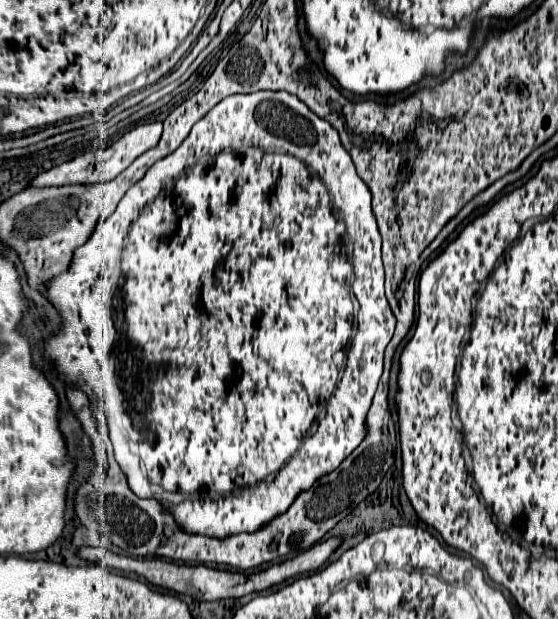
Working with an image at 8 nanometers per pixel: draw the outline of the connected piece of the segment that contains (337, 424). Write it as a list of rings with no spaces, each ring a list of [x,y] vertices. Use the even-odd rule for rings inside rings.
[[[256,91],[246,95],[230,95],[222,99],[214,109],[210,109],[192,127],[190,135],[182,141],[182,145],[174,153],[156,161],[146,171],[146,175],[134,187],[128,189],[128,193],[118,203],[118,209],[98,223],[98,227],[94,229],[86,245],[80,245],[74,251],[74,261],[70,263],[70,269],[66,273],[54,275],[44,283],[46,291],[54,291],[52,301],[56,303],[56,277],[62,277],[62,311],[60,311],[62,333],[54,333],[42,341],[42,355],[55,367],[64,383],[68,377],[68,385],[84,391],[90,399],[94,393],[92,365],[96,357],[88,343],[86,331],[88,331],[88,325],[92,325],[92,319],[96,317],[84,317],[84,313],[92,311],[94,307],[90,303],[92,297],[96,295],[92,291],[94,283],[100,283],[104,293],[112,292],[114,309],[122,309],[124,319],[122,319],[122,329],[118,325],[118,343],[122,343],[122,351],[126,351],[126,359],[122,359],[122,367],[114,367],[114,375],[102,375],[104,393],[96,393],[96,395],[106,397],[108,413],[116,411],[116,419],[114,419],[116,425],[122,425],[122,407],[124,407],[124,415],[126,415],[124,427],[130,439],[138,443],[138,451],[136,449],[116,451],[116,461],[126,475],[128,487],[142,499],[150,499],[150,497],[158,499],[162,509],[166,509],[178,521],[178,525],[186,529],[186,533],[198,533],[198,535],[216,537],[216,539],[226,539],[238,533],[256,533],[258,529],[262,529],[262,525],[270,523],[270,519],[278,517],[278,513],[286,513],[286,509],[294,503],[294,497],[310,489],[314,481],[318,481],[318,477],[332,473],[366,437],[366,413],[372,405],[372,397],[376,393],[376,387],[384,369],[384,349],[390,343],[396,327],[396,317],[384,295],[384,267],[380,259],[382,237],[370,207],[370,199],[372,199],[370,189],[358,177],[350,153],[340,143],[338,131],[328,121],[312,113],[298,97],[286,91]],[[346,233],[354,241],[354,265],[348,259],[348,255],[342,253],[342,247],[344,247],[342,235]],[[350,291],[354,291],[356,299],[360,301],[356,335],[354,335],[354,303],[352,303]],[[132,343],[144,353],[148,363],[148,375],[132,375]]]

